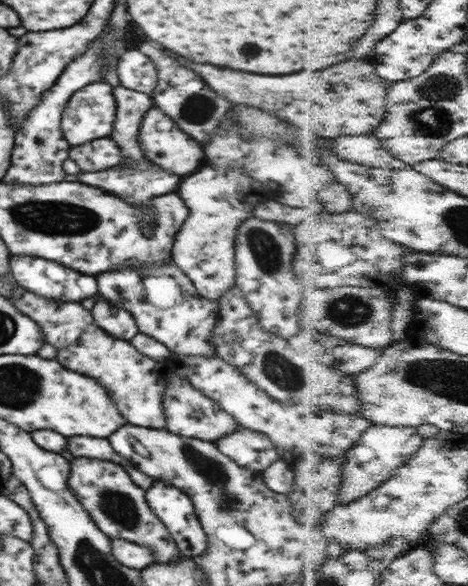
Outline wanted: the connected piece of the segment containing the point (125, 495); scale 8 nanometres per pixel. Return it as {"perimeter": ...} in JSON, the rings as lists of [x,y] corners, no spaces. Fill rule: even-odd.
{"perimeter":[[[75,457],[72,462],[68,462],[68,468],[69,488],[90,514],[98,529],[110,540],[122,539],[129,543],[139,544],[141,547],[147,547],[154,554],[155,564],[186,558],[177,550],[167,528],[163,528],[163,522],[147,504],[146,491],[143,492],[140,486],[131,481],[129,474],[121,466],[113,462],[99,462],[91,458]]]}

